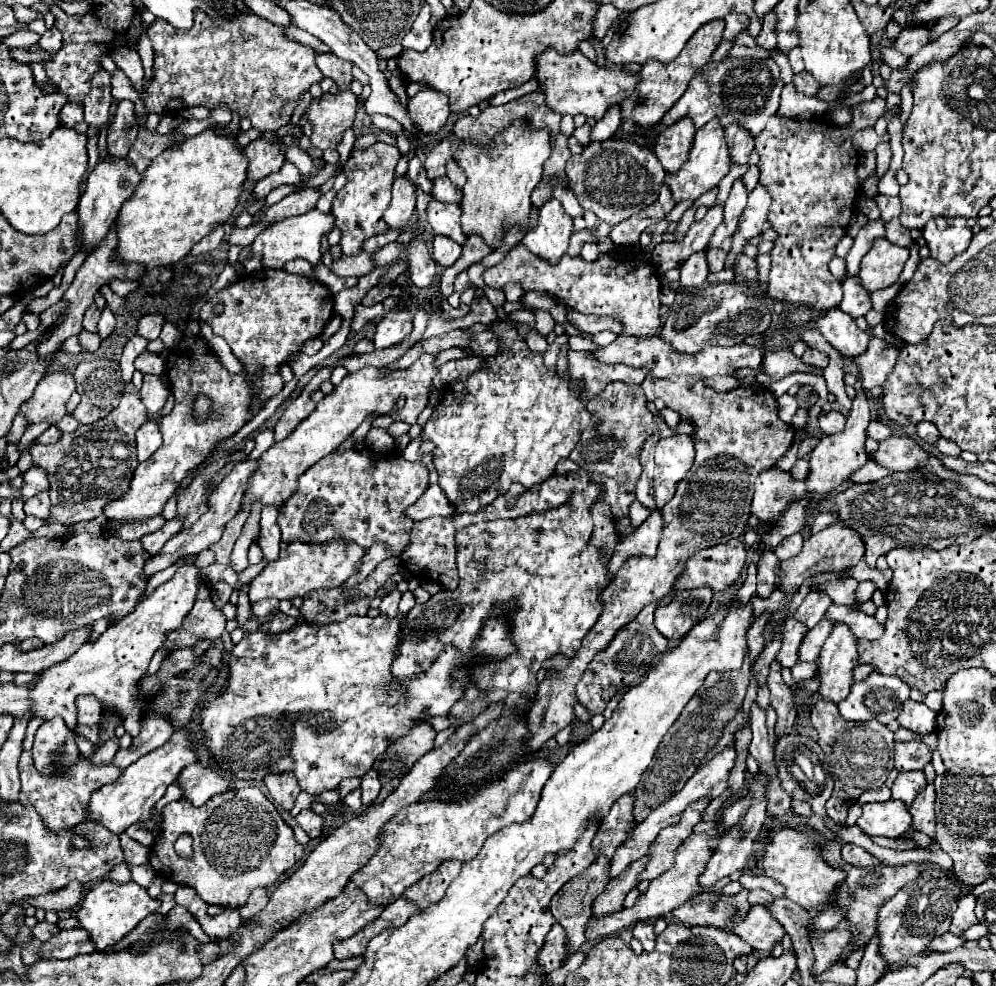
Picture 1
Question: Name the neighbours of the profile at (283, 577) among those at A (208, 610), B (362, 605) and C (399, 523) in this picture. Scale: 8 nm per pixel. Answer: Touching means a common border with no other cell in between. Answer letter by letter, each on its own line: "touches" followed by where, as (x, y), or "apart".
A: apart
B: touches (322, 588)
C: touches (328, 541)

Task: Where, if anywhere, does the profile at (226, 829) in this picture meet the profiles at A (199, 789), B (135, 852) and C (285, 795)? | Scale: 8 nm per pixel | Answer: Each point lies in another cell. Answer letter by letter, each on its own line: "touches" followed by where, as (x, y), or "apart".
A: touches (205, 801)
B: touches (149, 855)
C: touches (273, 802)

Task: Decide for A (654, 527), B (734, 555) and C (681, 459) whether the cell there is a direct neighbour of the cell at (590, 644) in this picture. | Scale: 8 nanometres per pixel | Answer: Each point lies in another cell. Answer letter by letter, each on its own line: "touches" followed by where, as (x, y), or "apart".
A: touches (657, 545)
B: touches (696, 553)
C: touches (686, 474)

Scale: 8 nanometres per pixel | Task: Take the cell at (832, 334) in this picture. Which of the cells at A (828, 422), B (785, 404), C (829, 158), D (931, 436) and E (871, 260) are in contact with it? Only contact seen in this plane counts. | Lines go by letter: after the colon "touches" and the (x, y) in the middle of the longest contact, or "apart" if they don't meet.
A: apart
B: apart
C: touches (827, 308)
D: apart
E: apart

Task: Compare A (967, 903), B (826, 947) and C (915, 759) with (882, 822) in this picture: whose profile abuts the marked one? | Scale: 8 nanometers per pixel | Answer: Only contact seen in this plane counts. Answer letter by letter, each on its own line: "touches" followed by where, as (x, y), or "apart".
A: apart
B: apart
C: apart

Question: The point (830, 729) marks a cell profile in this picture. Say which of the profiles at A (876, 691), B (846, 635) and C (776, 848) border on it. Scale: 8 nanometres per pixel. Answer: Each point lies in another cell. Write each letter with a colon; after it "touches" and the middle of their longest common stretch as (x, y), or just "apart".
A: touches (848, 720)
B: touches (828, 699)
C: apart

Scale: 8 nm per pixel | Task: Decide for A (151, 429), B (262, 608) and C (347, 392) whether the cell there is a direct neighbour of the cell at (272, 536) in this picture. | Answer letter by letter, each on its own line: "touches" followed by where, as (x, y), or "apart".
A: apart
B: apart
C: touches (271, 504)

